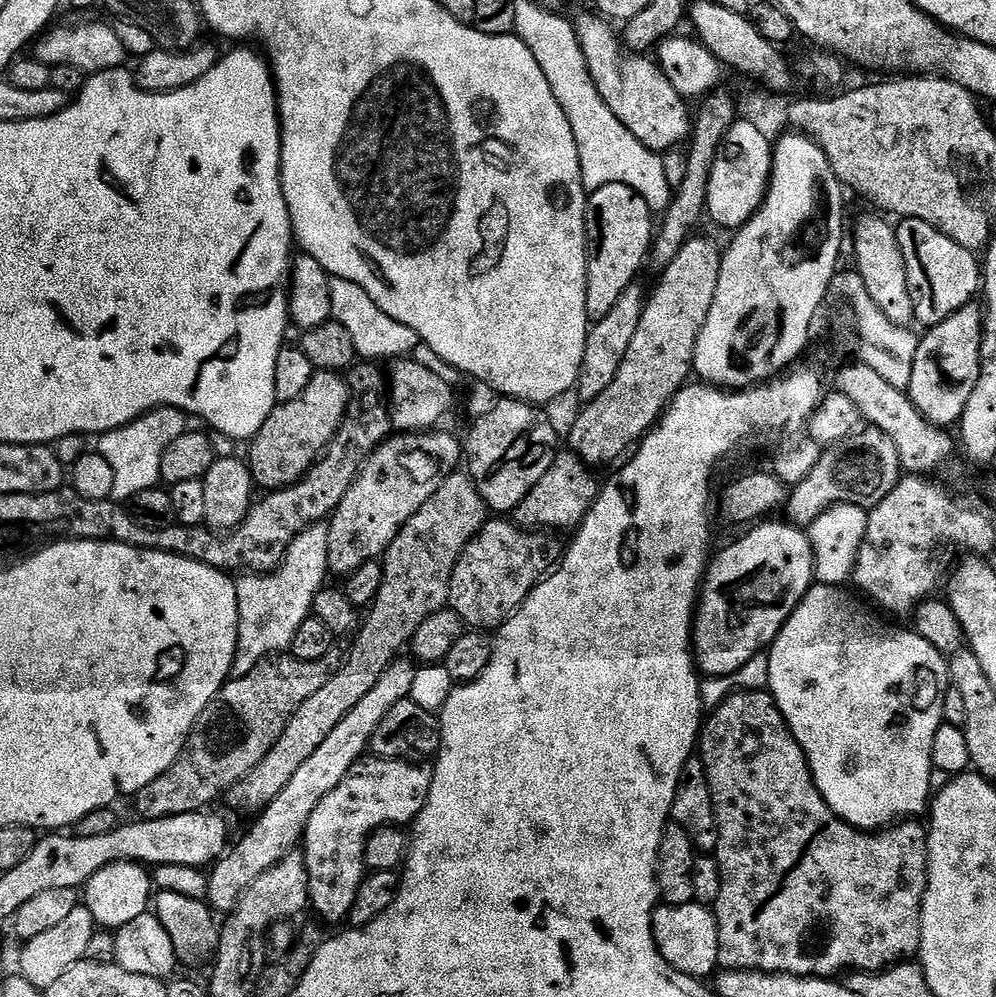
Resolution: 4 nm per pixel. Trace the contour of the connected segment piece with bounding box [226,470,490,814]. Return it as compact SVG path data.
M464 470L451 472L442 482L442 486L438 486L438 490L434 490L434 498L430 498L430 502L426 502L426 506L422 506L422 510L418 510L418 514L414 514L414 518L410 518L410 522L406 522L406 526L402 526L402 530L394 538L394 542L389 546L387 552L384 553L382 557L384 565L382 590L378 590L375 600L367 609L366 615L368 617L365 620L363 617L362 623L355 633L355 636L357 635L356 641L353 642L352 649L349 650L344 664L342 660L332 677L326 682L326 686L322 686L322 690L318 690L318 694L306 698L306 702L302 702L302 706L298 706L294 715L288 717L286 723L281 727L278 742L274 742L274 746L268 751L266 758L262 758L262 762L258 762L258 766L254 766L254 770L250 770L250 774L246 774L246 778L242 778L228 789L226 801L228 800L230 807L237 808L240 812L259 814L264 811L267 804L274 802L274 798L278 798L278 794L282 794L282 789L290 783L290 778L294 778L298 766L302 766L302 762L306 762L306 758L310 758L310 754L314 754L314 750L318 750L318 746L322 746L322 742L326 742L326 734L330 734L330 730L334 730L334 726L338 726L338 722L342 722L342 718L346 718L346 714L350 714L350 710L354 710L354 706L358 706L358 702L362 702L363 696L373 688L374 682L378 682L378 678L382 678L388 665L403 653L400 651L403 648L405 651L411 645L412 635L418 630L418 626L422 626L422 622L426 622L426 618L430 618L430 614L441 612L446 607L454 566L460 555L464 553L464 547L483 530L489 519L489 506L482 498L482 494L478 494L476 483L472 481L472 477Z

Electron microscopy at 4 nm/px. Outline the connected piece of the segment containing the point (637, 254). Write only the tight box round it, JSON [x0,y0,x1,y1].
[584,184,654,321]

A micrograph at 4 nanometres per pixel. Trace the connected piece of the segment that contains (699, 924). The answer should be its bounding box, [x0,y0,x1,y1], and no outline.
[652,902,720,978]

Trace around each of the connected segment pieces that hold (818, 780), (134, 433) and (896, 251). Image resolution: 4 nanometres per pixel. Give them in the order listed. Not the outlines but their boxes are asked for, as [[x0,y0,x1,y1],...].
[[767,582,950,832],[98,408,190,502],[850,216,913,326]]

